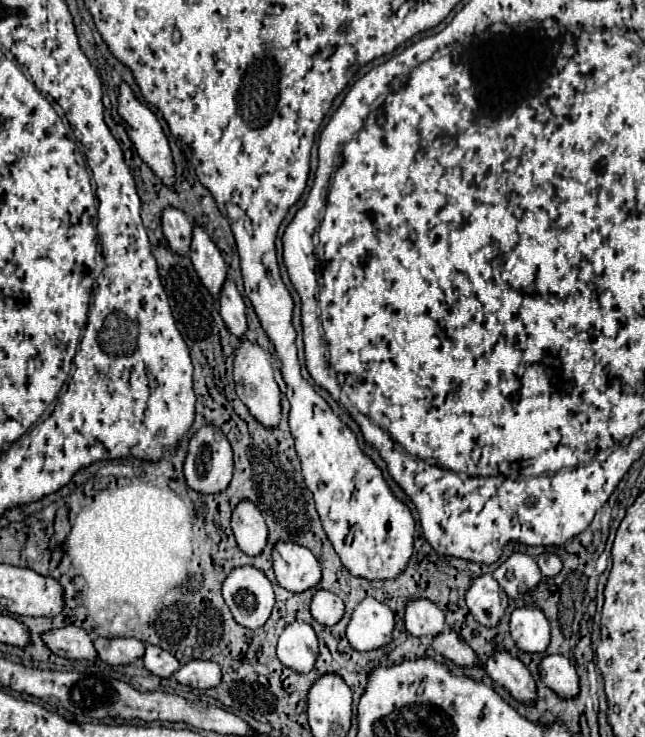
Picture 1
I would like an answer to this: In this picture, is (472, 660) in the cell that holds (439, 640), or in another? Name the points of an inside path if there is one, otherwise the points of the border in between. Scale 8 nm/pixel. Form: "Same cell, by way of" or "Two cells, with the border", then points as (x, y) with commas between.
Same cell, by way of (455, 652)

